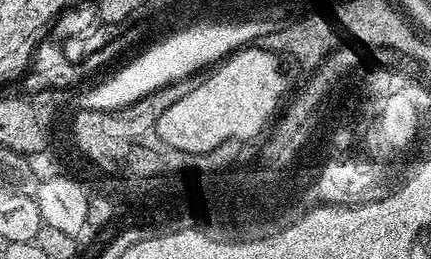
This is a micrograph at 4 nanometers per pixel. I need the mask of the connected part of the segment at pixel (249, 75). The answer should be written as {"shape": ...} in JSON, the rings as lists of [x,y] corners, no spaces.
{"shape":[[[262,48],[239,49],[210,72],[199,86],[191,85],[189,92],[180,96],[180,100],[176,100],[172,108],[163,112],[158,121],[158,131],[162,139],[187,156],[214,150],[220,144],[232,142],[233,137],[238,134],[254,134],[254,130],[262,126],[262,118],[270,114],[270,106],[276,105],[278,94],[282,94],[282,86],[277,86],[274,82],[274,62]]]}

